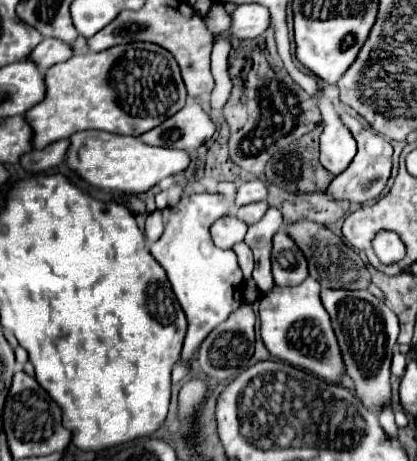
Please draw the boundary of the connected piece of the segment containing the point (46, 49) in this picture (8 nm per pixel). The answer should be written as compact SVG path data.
M48 37L36 47L36 51L32 51L30 59L36 59L36 63L40 63L40 71L48 71L52 65L68 61L72 55L74 51L70 43Z

